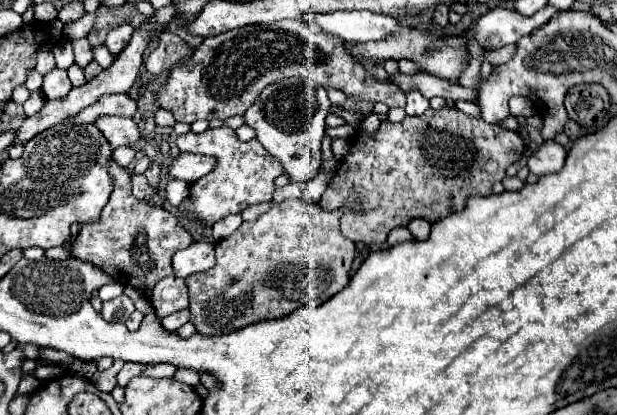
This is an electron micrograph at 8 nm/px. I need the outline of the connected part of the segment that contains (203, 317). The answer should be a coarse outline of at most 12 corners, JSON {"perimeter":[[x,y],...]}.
{"perimeter":[[283,200],[185,280],[229,334],[349,284],[341,210]]}

